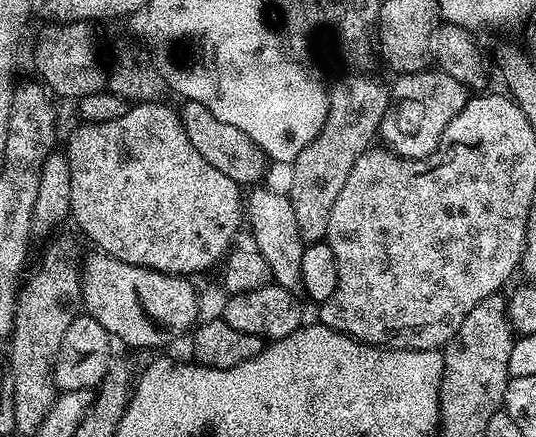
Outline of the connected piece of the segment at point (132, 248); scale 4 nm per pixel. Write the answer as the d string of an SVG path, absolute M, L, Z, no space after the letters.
M137 103L126 108L119 119L78 126L70 135L67 148L71 163L71 217L100 252L128 265L178 275L201 273L228 254L237 228L243 225L242 186L227 179L223 171L211 167L195 151L176 108L168 109L165 103Z

